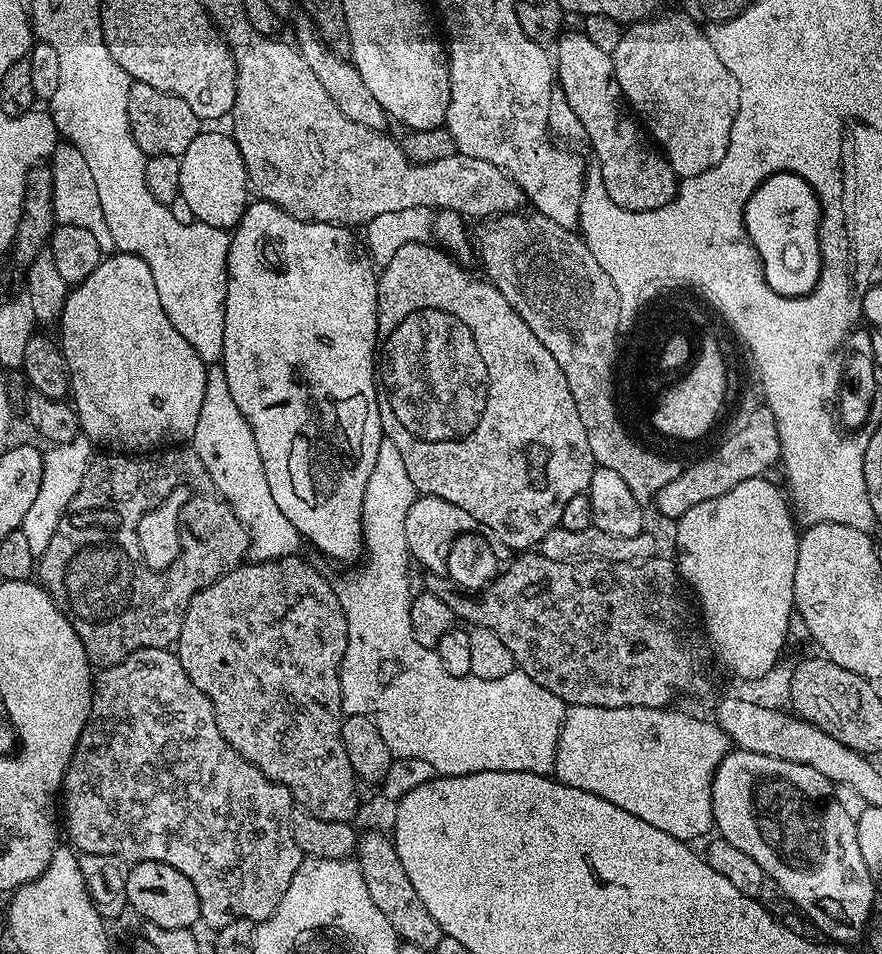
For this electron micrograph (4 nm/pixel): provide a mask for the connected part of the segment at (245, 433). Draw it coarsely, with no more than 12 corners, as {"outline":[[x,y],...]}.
{"outline":[[208,368],[191,447],[248,530],[277,560],[302,537],[270,498],[258,442]]}

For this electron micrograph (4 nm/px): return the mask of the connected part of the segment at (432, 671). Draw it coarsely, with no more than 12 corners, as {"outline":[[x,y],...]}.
{"outline":[[381,439],[340,711],[442,776],[549,775],[566,711],[522,670],[451,677],[410,626],[406,514]]}

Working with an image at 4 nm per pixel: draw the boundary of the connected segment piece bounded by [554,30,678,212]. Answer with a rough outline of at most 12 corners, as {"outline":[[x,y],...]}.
{"outline":[[583,31],[554,45],[554,76],[608,199],[673,200],[677,174],[644,145],[611,55]]}

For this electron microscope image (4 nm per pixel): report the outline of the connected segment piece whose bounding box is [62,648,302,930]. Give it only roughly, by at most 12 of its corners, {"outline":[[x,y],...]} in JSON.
{"outline":[[175,651],[103,669],[62,785],[77,853],[272,917],[294,801]]}

